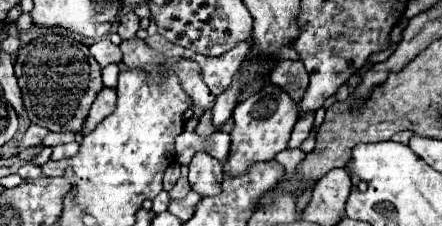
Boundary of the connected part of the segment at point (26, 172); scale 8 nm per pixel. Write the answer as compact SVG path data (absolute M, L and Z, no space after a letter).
M27 162L23 166L21 166L18 169L17 173L23 179L37 179L45 177L40 167L35 164L32 164L31 162Z

